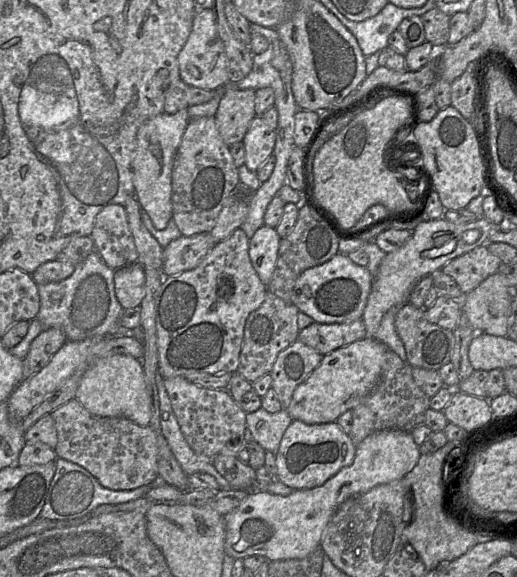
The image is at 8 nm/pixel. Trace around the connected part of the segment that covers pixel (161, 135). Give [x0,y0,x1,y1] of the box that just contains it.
[132,108,188,230]

